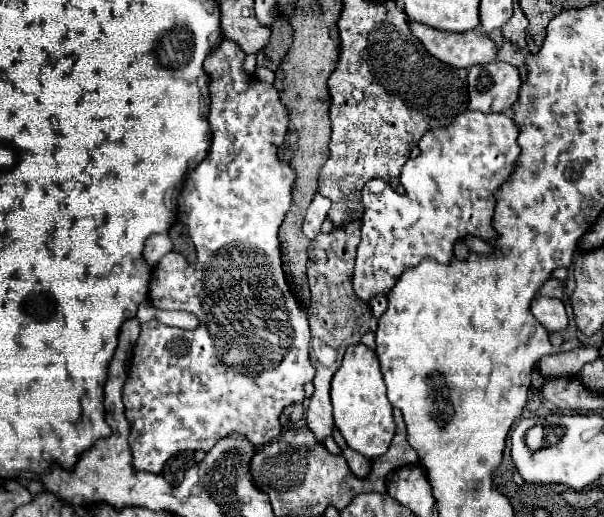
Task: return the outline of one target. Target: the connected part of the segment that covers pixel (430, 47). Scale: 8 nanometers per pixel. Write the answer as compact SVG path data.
M409 23L413 35L425 45L425 49L439 61L453 67L483 65L497 59L497 45L481 29L467 33L433 31L421 23Z

